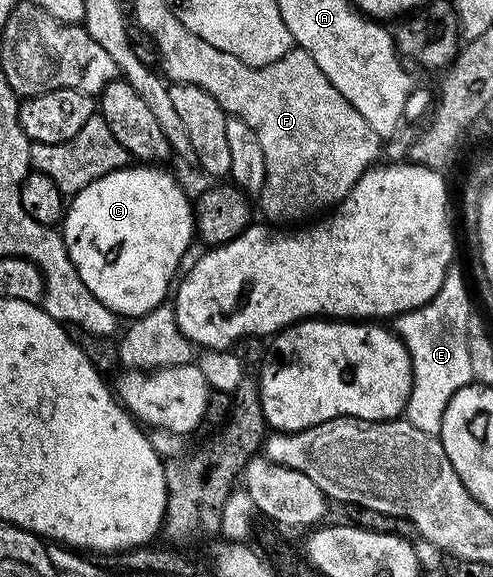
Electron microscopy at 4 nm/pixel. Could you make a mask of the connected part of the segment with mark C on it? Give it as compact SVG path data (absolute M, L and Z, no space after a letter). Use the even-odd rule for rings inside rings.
M130 165L107 173L72 196L63 215L67 253L71 253L71 261L75 261L79 277L83 277L83 285L118 317L136 317L166 302L182 270L181 258L195 243L194 204L185 196L176 177L161 167L164 166Z

